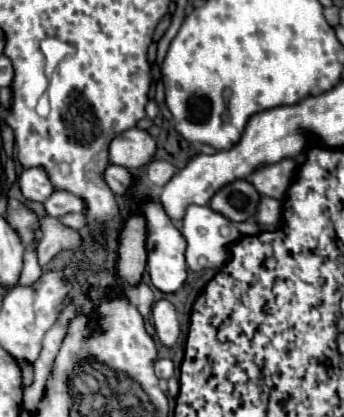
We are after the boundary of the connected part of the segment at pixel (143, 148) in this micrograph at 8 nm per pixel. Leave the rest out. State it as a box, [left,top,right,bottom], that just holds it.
[109,128,157,168]

